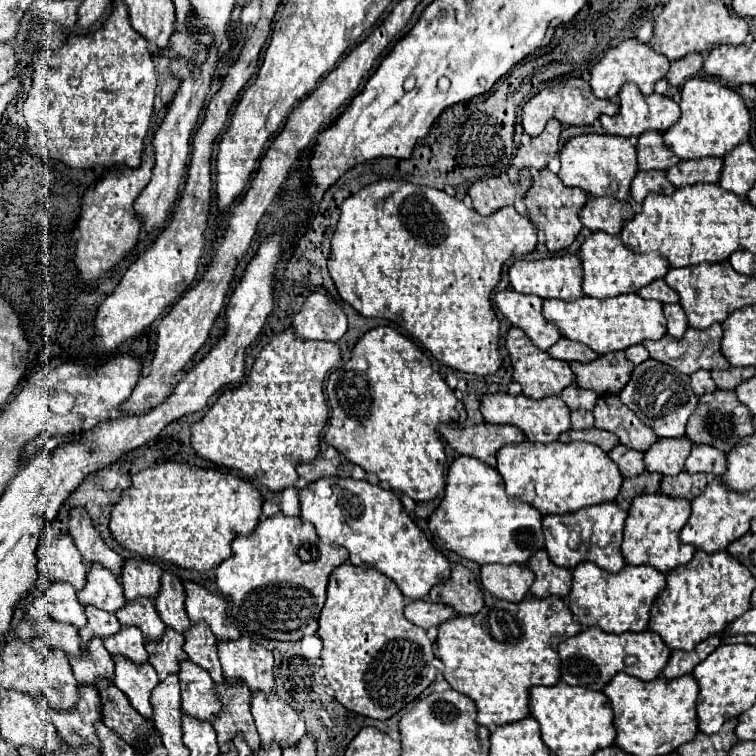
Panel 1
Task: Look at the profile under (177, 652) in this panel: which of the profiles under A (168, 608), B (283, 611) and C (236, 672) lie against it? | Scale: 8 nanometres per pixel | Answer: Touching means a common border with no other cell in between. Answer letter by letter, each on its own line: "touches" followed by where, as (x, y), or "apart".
A: touches (175, 630)
B: apart
C: apart

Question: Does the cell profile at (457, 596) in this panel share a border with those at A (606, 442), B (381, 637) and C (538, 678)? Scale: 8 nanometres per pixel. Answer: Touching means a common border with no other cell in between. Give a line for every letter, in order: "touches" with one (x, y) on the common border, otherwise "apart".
A: apart
B: apart
C: touches (472, 614)

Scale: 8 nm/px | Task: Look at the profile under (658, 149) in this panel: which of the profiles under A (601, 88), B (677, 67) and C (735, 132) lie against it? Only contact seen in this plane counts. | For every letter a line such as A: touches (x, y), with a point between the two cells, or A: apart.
A: apart
B: apart
C: touches (669, 148)

